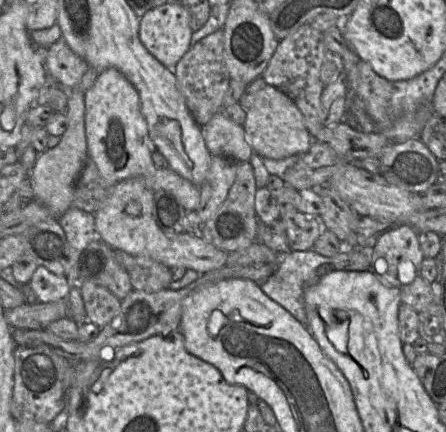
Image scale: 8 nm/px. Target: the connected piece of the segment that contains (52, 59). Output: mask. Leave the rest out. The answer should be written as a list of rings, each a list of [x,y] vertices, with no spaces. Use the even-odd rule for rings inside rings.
[[[63,38],[48,48],[45,67],[50,76],[63,88],[73,89],[79,86],[89,65],[76,55]]]

